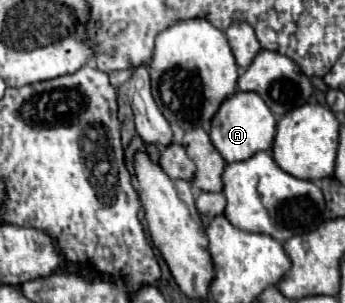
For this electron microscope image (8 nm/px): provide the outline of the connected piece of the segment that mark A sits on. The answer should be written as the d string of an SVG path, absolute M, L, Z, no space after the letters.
M237 92L231 98L227 98L219 112L215 114L211 122L211 138L213 146L217 146L217 152L225 158L225 162L241 162L251 158L253 154L261 150L269 150L275 140L275 116L263 102L259 94L249 94L249 92Z

